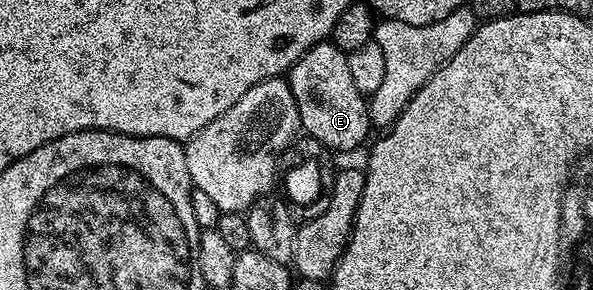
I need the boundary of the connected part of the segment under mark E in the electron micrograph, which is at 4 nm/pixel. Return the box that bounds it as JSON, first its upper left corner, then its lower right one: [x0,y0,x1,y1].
[286,40,370,153]

